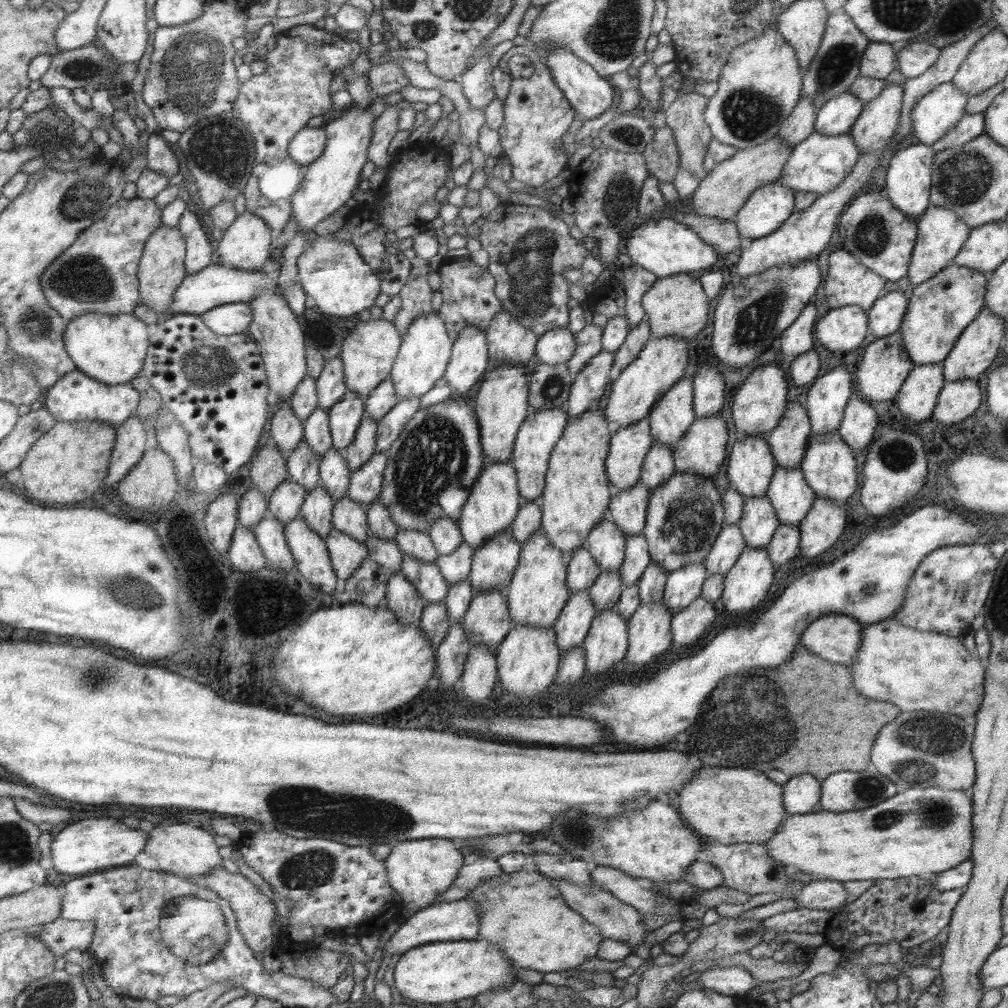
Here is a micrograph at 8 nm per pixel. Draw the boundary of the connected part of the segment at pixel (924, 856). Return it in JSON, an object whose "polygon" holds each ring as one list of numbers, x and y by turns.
{"polygon":[[913,787,897,791,879,804,861,810,836,813,826,810,807,814,787,814,774,835,764,843,768,857,792,871,805,872,815,879,837,882,846,880,881,880,906,876,930,876,970,858,972,842,969,792,932,787]]}

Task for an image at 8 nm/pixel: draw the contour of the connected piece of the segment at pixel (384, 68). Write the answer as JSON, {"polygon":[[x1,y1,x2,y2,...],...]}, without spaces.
{"polygon":[[389,60,370,66,367,89,372,97,399,93,403,87,409,85,409,80,399,65,395,60]]}

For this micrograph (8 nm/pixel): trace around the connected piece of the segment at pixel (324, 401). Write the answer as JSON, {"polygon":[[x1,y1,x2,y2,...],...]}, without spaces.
{"polygon":[[337,357,326,359,315,384,318,404,327,411,334,402,337,402,348,391,344,383,342,360]]}

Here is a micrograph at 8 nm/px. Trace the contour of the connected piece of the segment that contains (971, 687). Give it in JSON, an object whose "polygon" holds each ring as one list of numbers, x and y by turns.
{"polygon":[[893,617,863,625,859,648,849,665,855,690,867,698,891,702,903,712,949,713,958,717,978,711,984,693,984,667,978,654,969,654,960,638,907,628]]}

